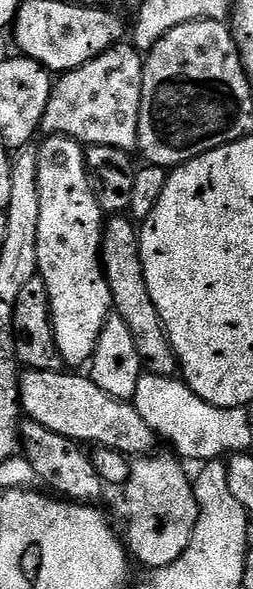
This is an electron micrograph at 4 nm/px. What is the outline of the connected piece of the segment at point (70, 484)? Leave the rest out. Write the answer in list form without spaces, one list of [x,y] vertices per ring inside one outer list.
[[[28,420],[22,421],[19,426],[19,450],[35,470],[38,483],[49,486],[50,491],[68,501],[97,504],[100,503],[101,493],[106,493],[107,487],[93,466],[92,459],[81,452],[82,447],[78,443],[59,436],[59,432],[51,432]]]

